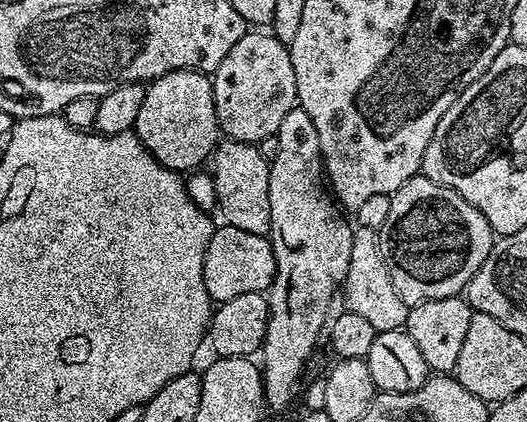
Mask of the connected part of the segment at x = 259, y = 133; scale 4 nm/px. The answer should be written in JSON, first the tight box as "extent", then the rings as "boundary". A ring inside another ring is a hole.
{"extent":[211,31,297,143],"boundary":[[[246,31],[226,59],[211,74],[214,107],[220,132],[229,141],[259,143],[266,135],[274,135],[282,127],[282,119],[297,108],[294,63],[288,46],[268,31]]]}

